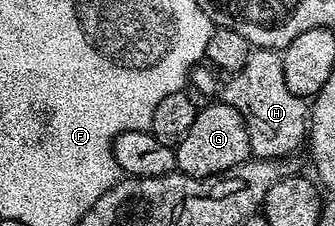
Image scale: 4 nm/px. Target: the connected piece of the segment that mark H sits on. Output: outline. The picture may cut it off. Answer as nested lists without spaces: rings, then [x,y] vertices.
[[[264,51],[251,52],[250,59],[242,66],[240,74],[237,74],[234,80],[234,91],[239,98],[239,104],[242,109],[246,109],[246,113],[250,113],[250,125],[246,130],[251,154],[258,159],[290,157],[293,149],[301,141],[303,144],[307,136],[308,105],[303,98],[288,91],[288,83],[284,83],[281,60]]]

